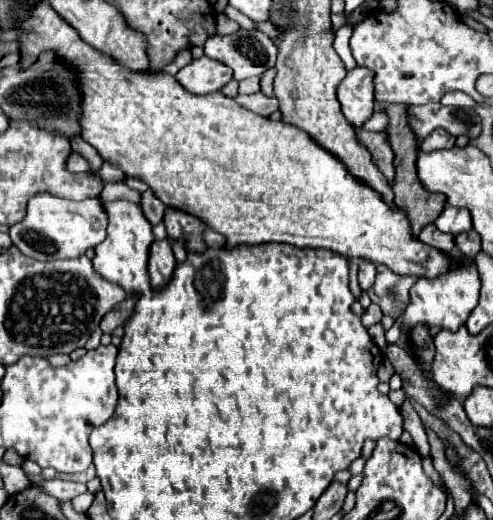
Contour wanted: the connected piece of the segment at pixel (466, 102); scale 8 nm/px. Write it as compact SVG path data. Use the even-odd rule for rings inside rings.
M454 91L443 96L440 103L444 106L455 106L455 108L473 108L476 102L467 94Z

